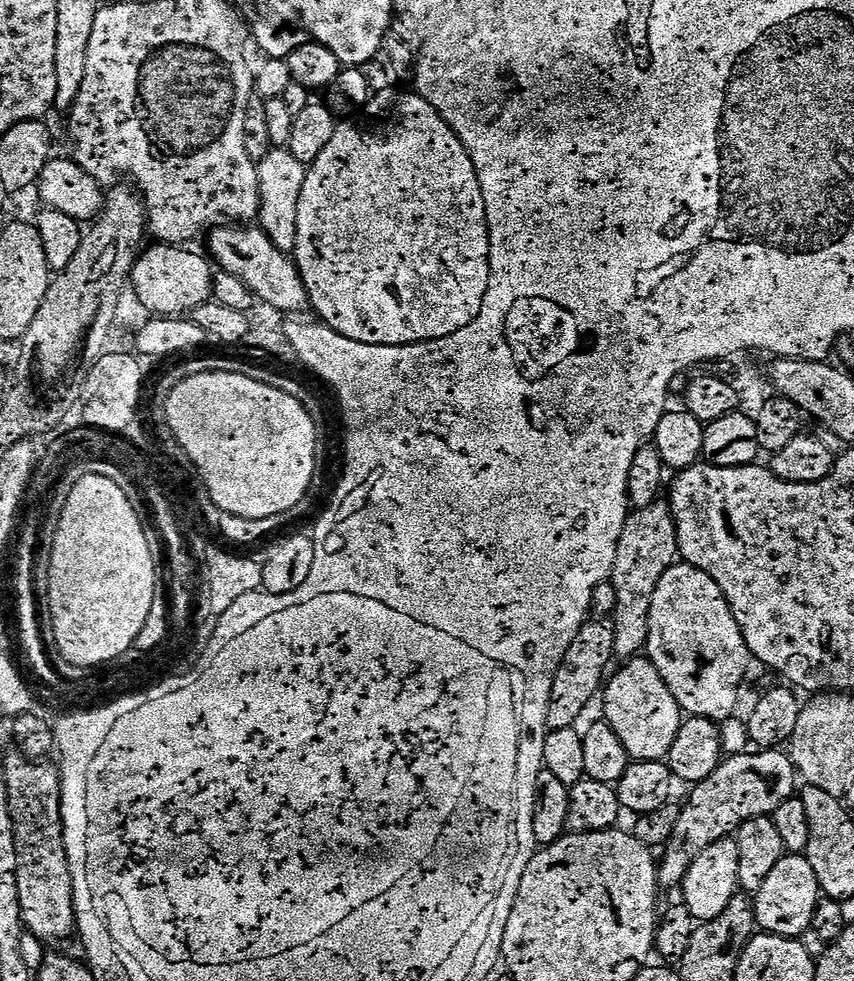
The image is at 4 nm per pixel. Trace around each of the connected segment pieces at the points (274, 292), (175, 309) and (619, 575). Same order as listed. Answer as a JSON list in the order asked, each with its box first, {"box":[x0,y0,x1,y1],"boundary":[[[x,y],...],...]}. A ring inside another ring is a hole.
[{"box":[207,226,308,314],"boundary":[[[221,226],[207,233],[211,259],[225,272],[234,274],[250,286],[259,301],[277,307],[285,314],[300,312],[308,304],[308,288],[296,269],[293,257],[274,244],[260,226]]]},{"box":[130,243,214,318],"boundary":[[[153,243],[153,248],[145,247],[139,255],[139,260],[132,268],[130,288],[136,291],[140,304],[146,311],[152,312],[153,317],[180,318],[191,314],[195,308],[209,303],[214,292],[214,268],[207,259],[203,260],[196,252],[188,252],[187,247],[171,244]]]},{"box":[610,502,680,645],"boundary":[[[657,502],[645,508],[635,509],[629,515],[618,542],[618,554],[612,567],[610,585],[616,591],[616,629],[617,645],[647,645],[650,634],[650,606],[654,602],[654,590],[666,570],[677,563],[680,556],[676,522],[672,509],[667,503]]]}]

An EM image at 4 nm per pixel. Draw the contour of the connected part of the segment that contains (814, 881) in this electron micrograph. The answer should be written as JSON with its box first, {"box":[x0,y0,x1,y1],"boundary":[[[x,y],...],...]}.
{"box":[754,854,821,937],"boundary":[[[785,854],[778,866],[774,866],[766,882],[762,882],[762,886],[754,893],[759,931],[769,936],[803,937],[803,932],[815,925],[816,907],[821,899],[820,882],[807,857],[804,854]]]}

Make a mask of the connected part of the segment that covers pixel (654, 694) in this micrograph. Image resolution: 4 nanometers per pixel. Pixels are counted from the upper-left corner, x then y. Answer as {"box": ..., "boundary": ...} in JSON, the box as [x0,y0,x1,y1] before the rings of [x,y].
{"box":[602,660,682,761],"boundary":[[[632,660],[616,677],[607,681],[602,692],[604,716],[609,728],[616,733],[633,761],[663,761],[680,733],[682,709],[666,686],[662,674],[651,660]]]}

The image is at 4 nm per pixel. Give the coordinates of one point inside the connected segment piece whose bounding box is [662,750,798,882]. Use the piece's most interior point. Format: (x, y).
(742, 787)

